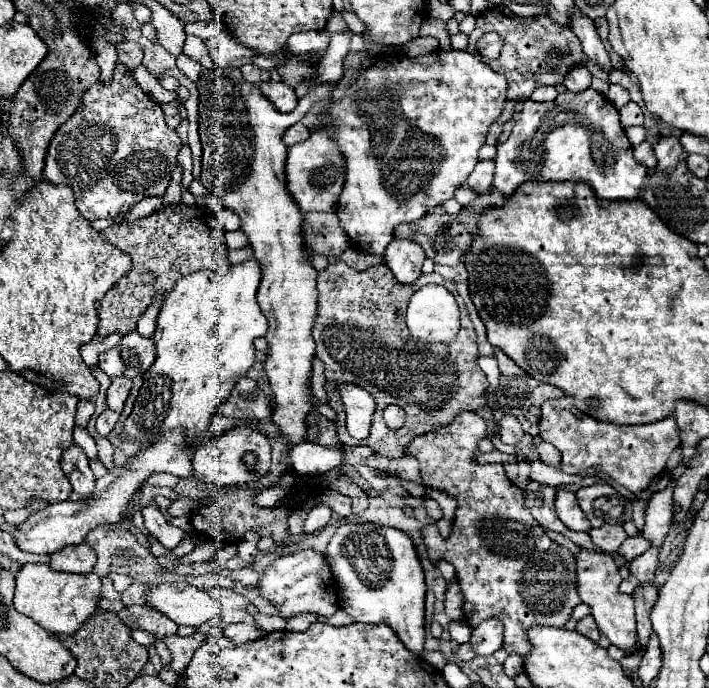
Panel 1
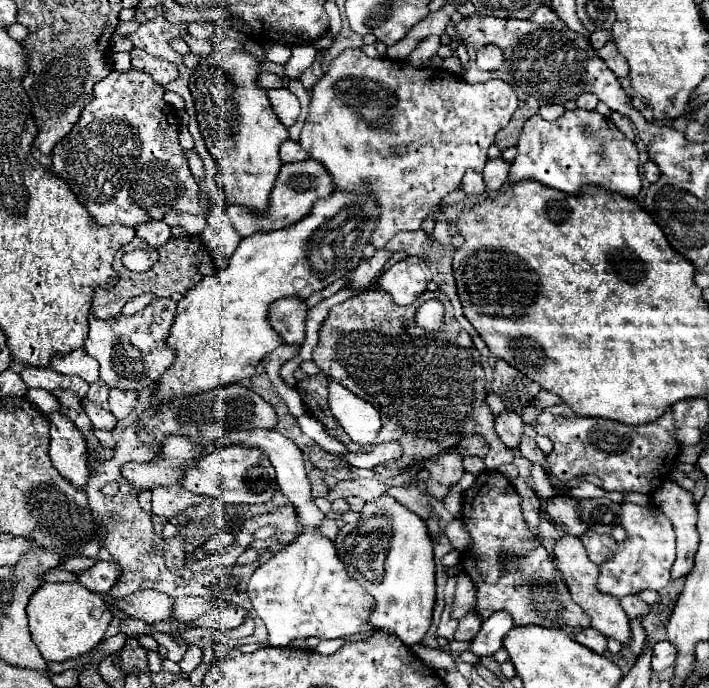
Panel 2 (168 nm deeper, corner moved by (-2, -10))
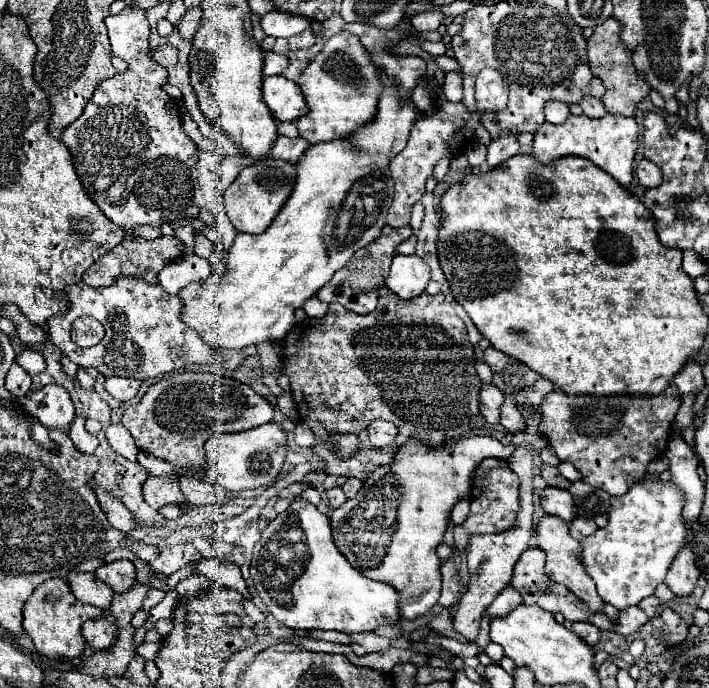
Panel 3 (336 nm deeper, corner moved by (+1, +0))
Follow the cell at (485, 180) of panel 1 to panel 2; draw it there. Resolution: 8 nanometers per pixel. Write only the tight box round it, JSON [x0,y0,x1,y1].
[482,157,510,191]

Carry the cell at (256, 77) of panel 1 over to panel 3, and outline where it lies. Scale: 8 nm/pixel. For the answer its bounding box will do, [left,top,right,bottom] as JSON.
[263,53,289,75]

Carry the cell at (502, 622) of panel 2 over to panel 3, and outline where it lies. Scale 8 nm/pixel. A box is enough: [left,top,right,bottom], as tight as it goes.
[489,585,521,617]

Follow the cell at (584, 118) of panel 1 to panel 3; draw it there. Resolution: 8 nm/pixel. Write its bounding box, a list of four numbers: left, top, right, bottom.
[533,115,639,187]

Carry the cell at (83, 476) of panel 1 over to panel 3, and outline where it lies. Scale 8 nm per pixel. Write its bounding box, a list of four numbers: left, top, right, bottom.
[19,385,75,431]

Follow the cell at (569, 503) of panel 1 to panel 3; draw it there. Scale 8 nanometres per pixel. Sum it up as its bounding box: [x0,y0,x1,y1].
[541,487,577,521]

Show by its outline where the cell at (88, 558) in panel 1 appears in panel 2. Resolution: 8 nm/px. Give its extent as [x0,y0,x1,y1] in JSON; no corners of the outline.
[76,561,120,595]

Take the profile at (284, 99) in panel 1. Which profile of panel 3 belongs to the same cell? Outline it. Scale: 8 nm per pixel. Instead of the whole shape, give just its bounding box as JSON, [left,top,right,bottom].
[263,75,309,123]

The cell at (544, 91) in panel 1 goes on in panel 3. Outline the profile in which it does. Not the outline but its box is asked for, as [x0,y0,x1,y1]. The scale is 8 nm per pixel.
[545,101,571,125]

